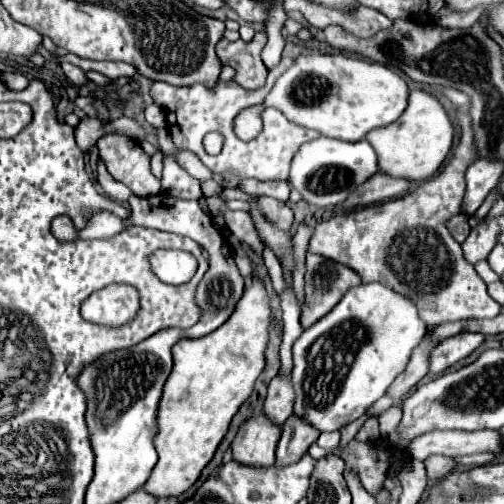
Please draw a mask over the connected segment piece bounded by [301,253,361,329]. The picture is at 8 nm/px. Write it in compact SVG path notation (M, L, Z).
M307 253L305 273L305 301L301 305L301 327L307 329L323 315L327 315L347 293L347 289L359 285L361 279L345 265L327 261Z

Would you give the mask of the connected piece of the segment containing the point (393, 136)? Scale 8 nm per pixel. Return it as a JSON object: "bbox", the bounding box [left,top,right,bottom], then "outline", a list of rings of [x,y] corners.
{"bbox":[367,91,453,181],"outline":[[[411,91],[407,109],[401,113],[399,121],[389,127],[379,127],[367,133],[367,141],[373,145],[377,153],[377,165],[381,173],[389,177],[409,179],[409,181],[425,181],[431,179],[453,145],[453,125],[443,109],[443,105],[425,91]]]}

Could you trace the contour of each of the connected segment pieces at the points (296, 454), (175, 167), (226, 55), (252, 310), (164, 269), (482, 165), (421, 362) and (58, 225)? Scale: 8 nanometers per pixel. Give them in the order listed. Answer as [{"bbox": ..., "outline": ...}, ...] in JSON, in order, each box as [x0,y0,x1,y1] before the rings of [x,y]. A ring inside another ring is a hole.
[{"bbox":[275,417,319,469],"outline":[[[289,417],[287,423],[283,425],[283,435],[277,445],[275,467],[283,469],[287,465],[295,465],[317,441],[317,437],[319,437],[317,429],[311,429],[311,425],[303,425],[303,421],[293,421],[293,417]]]},{"bbox":[161,155,199,199],"outline":[[[163,155],[163,179],[161,191],[177,199],[199,199],[197,179],[191,177],[175,159],[175,155]]]},{"bbox":[215,31,267,89],"outline":[[[263,31],[255,33],[253,41],[227,41],[225,37],[215,45],[215,53],[223,65],[231,65],[237,75],[235,81],[247,89],[259,89],[265,83],[267,67],[261,61],[261,49],[267,43]]]},{"bbox":[143,279,271,497],"outline":[[[253,279],[235,307],[235,313],[203,339],[181,339],[173,347],[173,371],[167,377],[157,411],[157,433],[153,445],[159,461],[143,485],[153,497],[179,497],[193,487],[203,467],[227,433],[231,417],[247,401],[255,379],[265,365],[271,307],[269,297]]]},{"bbox":[153,251,197,283],"outline":[[[155,251],[153,253],[157,259],[157,267],[153,265],[153,273],[165,281],[165,283],[187,283],[197,269],[197,261],[191,253],[185,251]]]},{"bbox":[463,159,503,215],"outline":[[[477,159],[469,165],[465,173],[467,191],[463,199],[463,213],[473,215],[479,209],[487,193],[495,187],[495,171],[503,171],[503,163],[497,159]]]},{"bbox":[389,331,439,401],"outline":[[[427,331],[423,341],[419,343],[419,347],[415,349],[415,353],[411,355],[405,371],[397,377],[397,381],[391,385],[389,389],[389,395],[399,401],[407,395],[409,389],[413,389],[427,373],[429,373],[429,357],[431,357],[431,351],[439,345],[439,341],[435,341],[435,337],[431,337],[433,331]]]},{"bbox":[51,215,71,241],"outline":[[[59,215],[51,223],[51,231],[59,241],[71,241],[71,219],[67,215]]]}]

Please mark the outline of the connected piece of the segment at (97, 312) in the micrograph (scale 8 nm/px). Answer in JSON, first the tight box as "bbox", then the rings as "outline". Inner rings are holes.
{"bbox":[81,283,139,325],"outline":[[[117,283],[89,295],[81,305],[81,315],[99,325],[123,325],[135,317],[139,309],[139,293],[135,287]]]}

